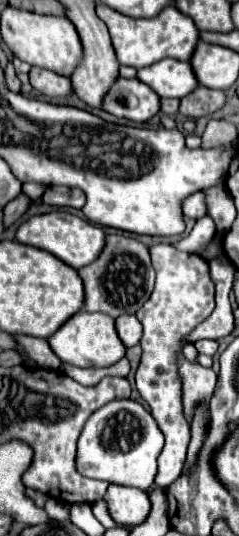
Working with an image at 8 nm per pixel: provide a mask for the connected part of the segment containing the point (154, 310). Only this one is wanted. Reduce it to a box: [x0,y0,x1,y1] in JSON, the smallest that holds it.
[135,244,215,488]

